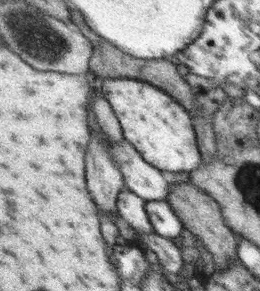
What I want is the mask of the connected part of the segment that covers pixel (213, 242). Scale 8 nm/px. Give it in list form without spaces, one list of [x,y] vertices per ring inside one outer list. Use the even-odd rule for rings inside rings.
[[[170,182],[168,196],[168,202],[172,204],[176,214],[180,216],[184,227],[200,239],[206,249],[212,254],[217,269],[227,267],[229,261],[233,261],[233,259],[238,257],[240,235],[228,226],[225,219],[223,219],[219,203],[211,195],[208,195],[207,192],[204,192],[191,182]]]

